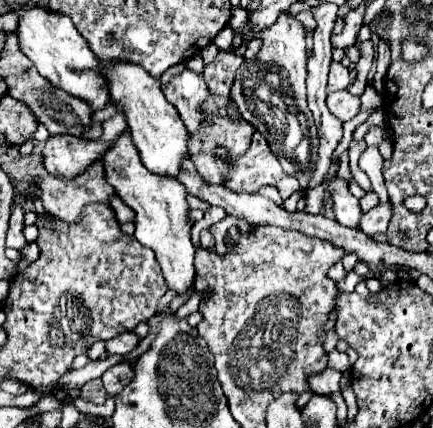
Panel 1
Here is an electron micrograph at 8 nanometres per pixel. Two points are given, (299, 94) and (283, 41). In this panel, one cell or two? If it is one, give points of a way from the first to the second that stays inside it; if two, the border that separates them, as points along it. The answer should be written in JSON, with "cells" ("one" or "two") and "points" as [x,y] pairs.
{"cells":"one","points":[[299,79],[295,48]]}

